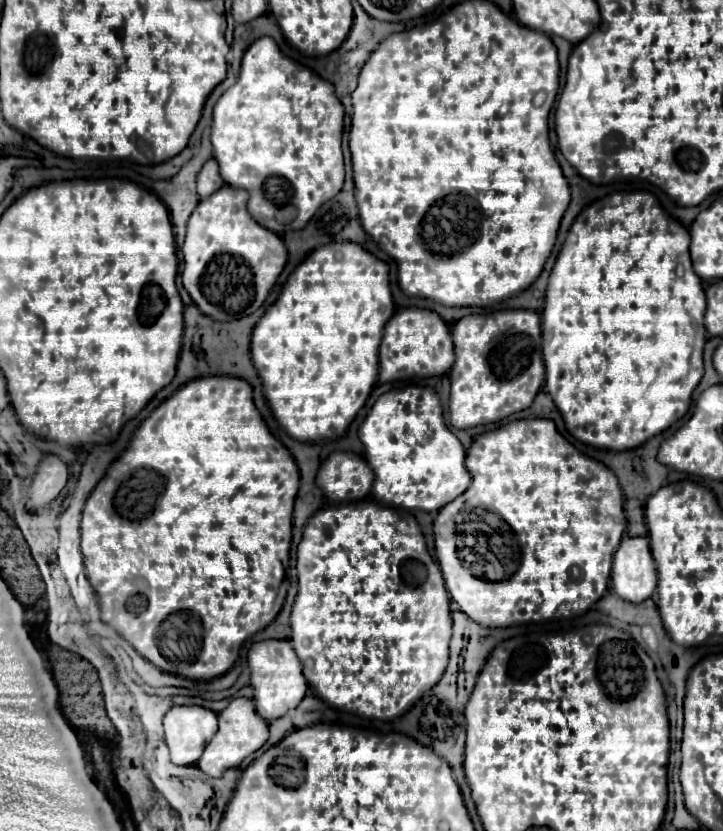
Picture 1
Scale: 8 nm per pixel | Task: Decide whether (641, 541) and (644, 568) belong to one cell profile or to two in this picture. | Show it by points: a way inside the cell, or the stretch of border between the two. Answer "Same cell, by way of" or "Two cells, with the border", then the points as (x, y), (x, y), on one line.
Same cell, by way of (645, 555)

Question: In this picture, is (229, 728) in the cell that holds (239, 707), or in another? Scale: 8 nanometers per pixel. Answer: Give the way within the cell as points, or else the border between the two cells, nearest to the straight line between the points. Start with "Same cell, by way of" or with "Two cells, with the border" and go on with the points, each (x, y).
Same cell, by way of (240, 726)

